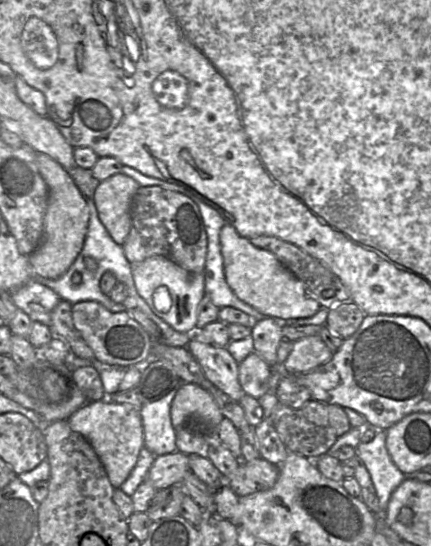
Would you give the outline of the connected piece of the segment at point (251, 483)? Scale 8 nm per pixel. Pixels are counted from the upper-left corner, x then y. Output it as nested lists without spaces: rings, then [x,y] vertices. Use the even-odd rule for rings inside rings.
[[[259,457],[249,462],[240,461],[239,467],[224,479],[236,495],[243,497],[271,489],[279,472],[279,466]]]

